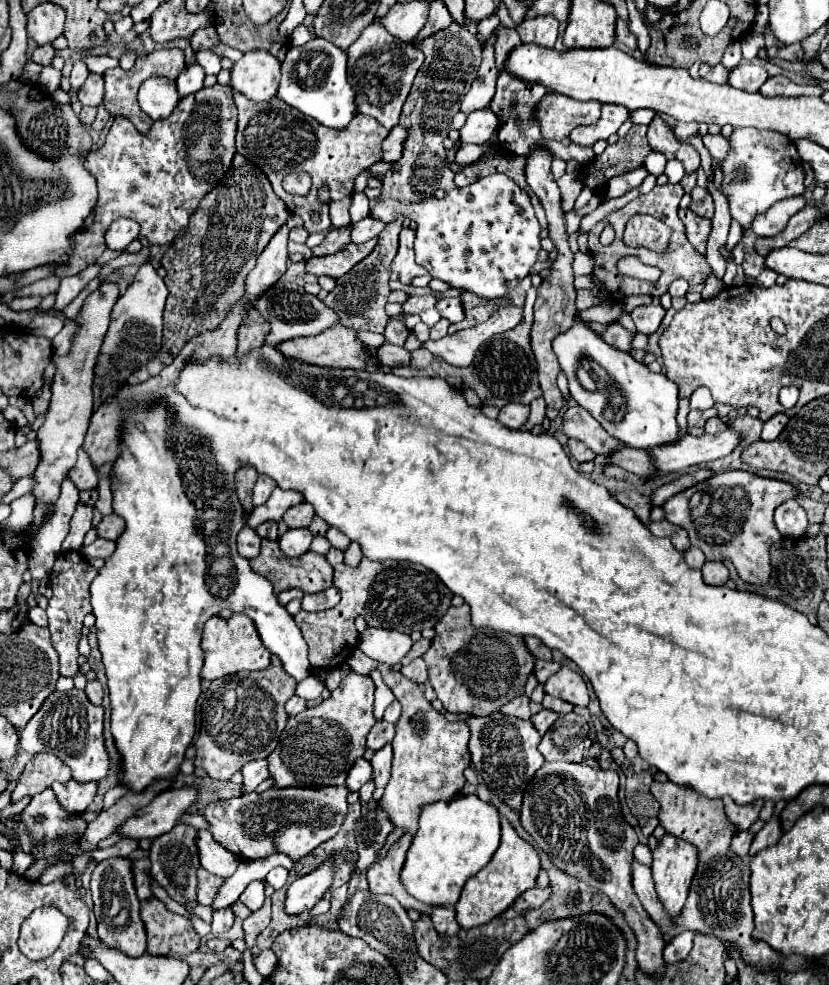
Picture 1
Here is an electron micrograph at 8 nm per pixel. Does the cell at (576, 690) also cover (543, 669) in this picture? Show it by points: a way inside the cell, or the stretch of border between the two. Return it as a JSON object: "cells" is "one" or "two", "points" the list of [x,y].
{"cells":"two","points":[[544,684],[547,682],[547,679],[551,677],[551,675],[554,675],[560,669],[560,666]]}

